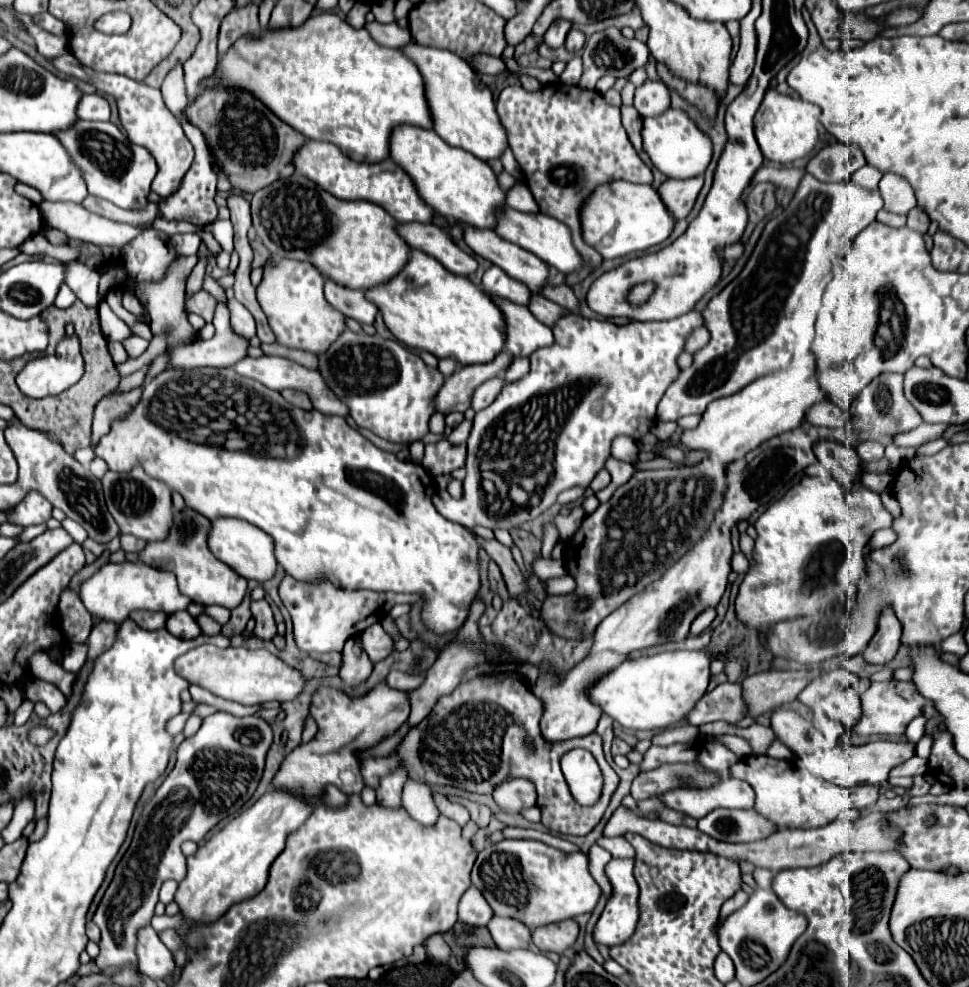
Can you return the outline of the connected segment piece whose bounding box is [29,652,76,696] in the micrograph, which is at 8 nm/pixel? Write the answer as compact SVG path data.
M37 652L29 659L29 669L34 677L42 678L46 682L56 684L62 694L70 694L72 690L72 682L76 678L76 674L66 672L58 662L52 661L50 656L45 652Z

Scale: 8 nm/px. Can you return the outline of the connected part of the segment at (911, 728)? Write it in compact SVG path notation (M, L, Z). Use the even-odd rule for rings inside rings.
M924 716L914 718L914 720L908 724L908 728L906 728L908 740L912 740L912 742L916 744L916 742L926 734L926 722L928 722L928 718L924 718Z

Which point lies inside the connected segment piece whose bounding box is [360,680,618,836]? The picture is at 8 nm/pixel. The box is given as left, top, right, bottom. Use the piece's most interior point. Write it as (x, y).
(460, 745)

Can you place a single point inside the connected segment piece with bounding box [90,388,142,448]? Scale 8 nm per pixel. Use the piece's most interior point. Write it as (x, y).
(109, 410)

